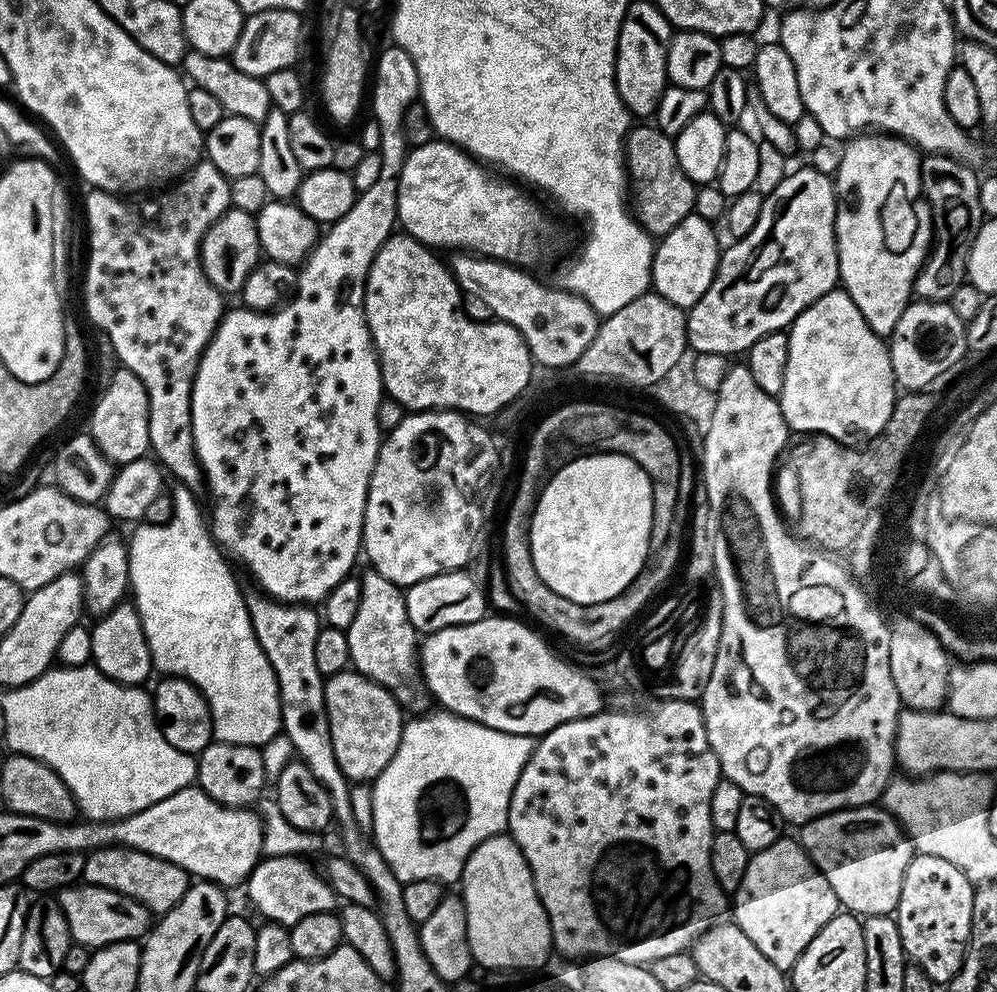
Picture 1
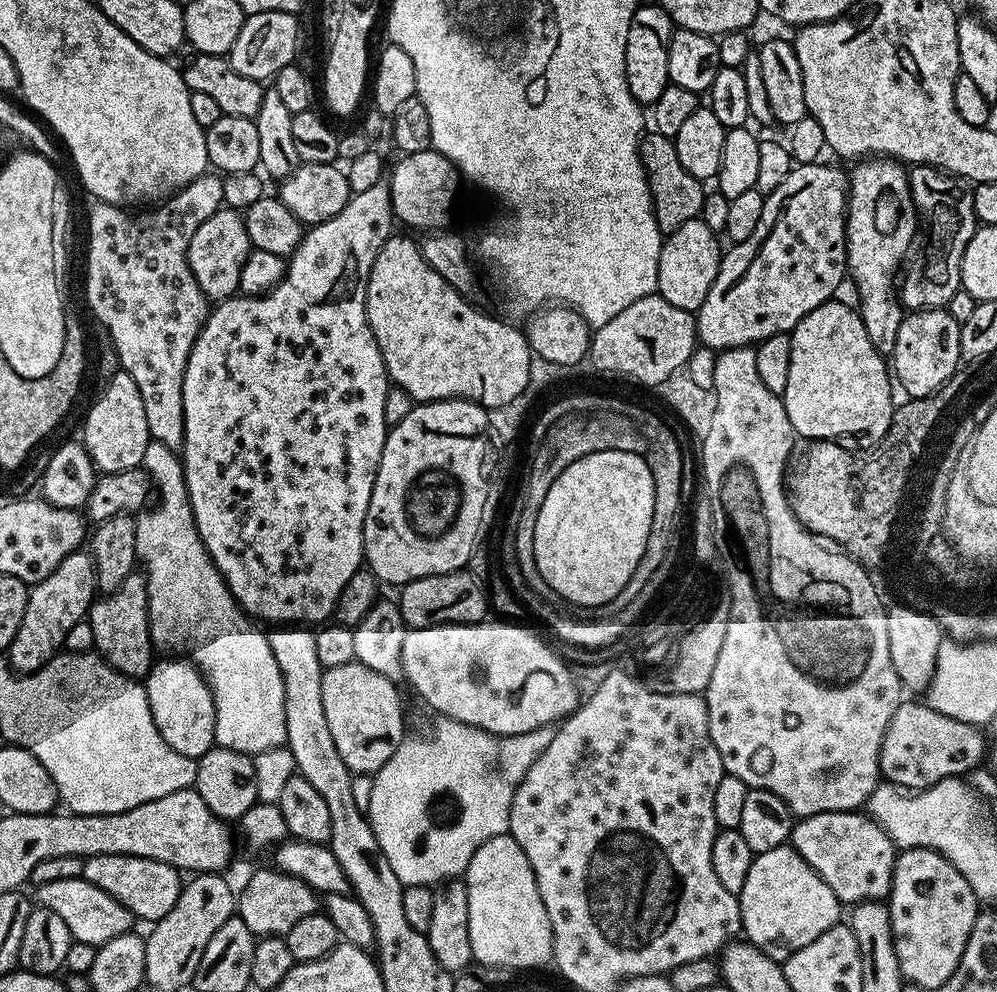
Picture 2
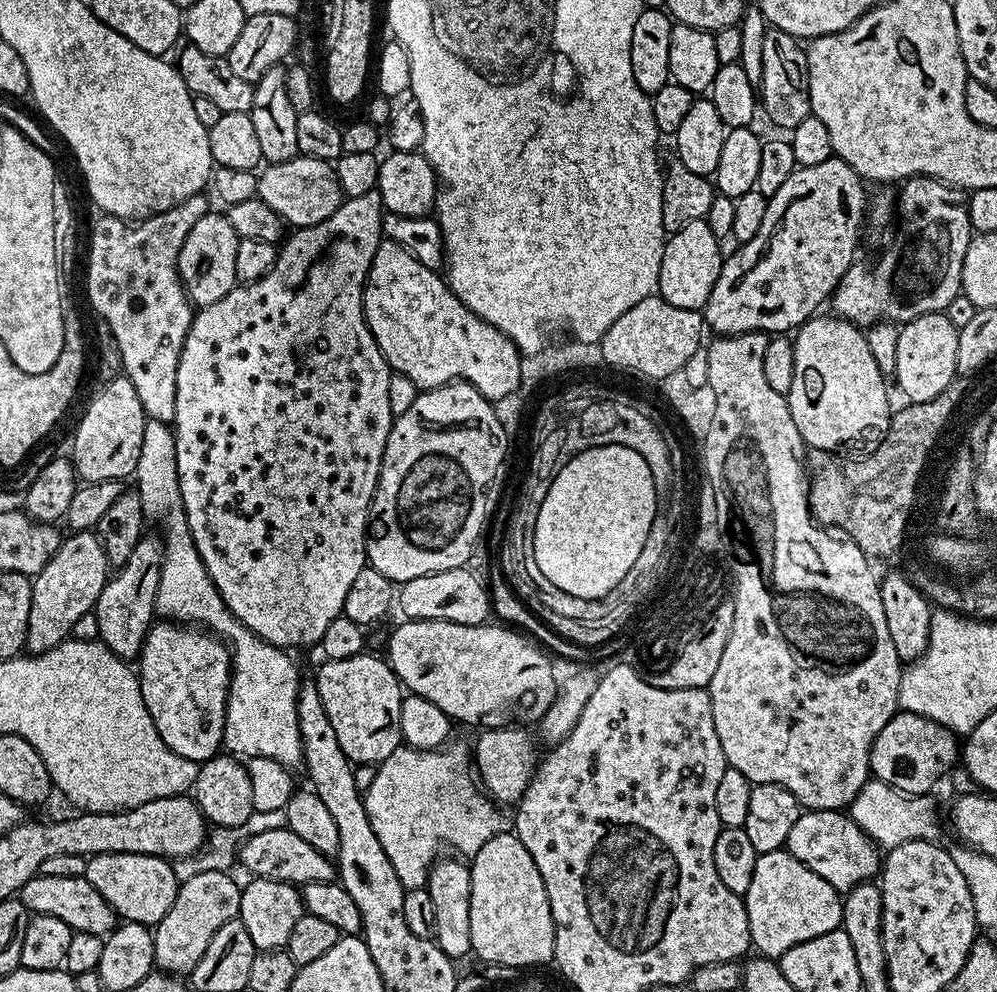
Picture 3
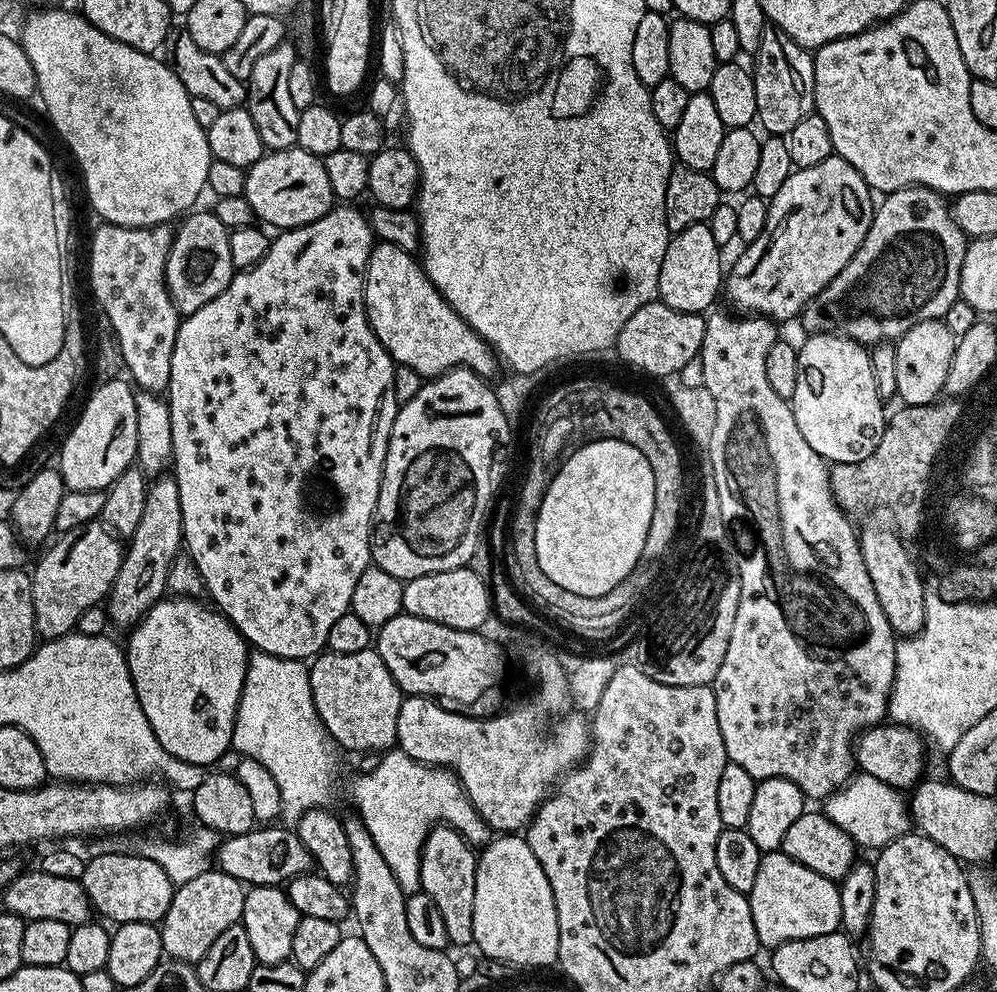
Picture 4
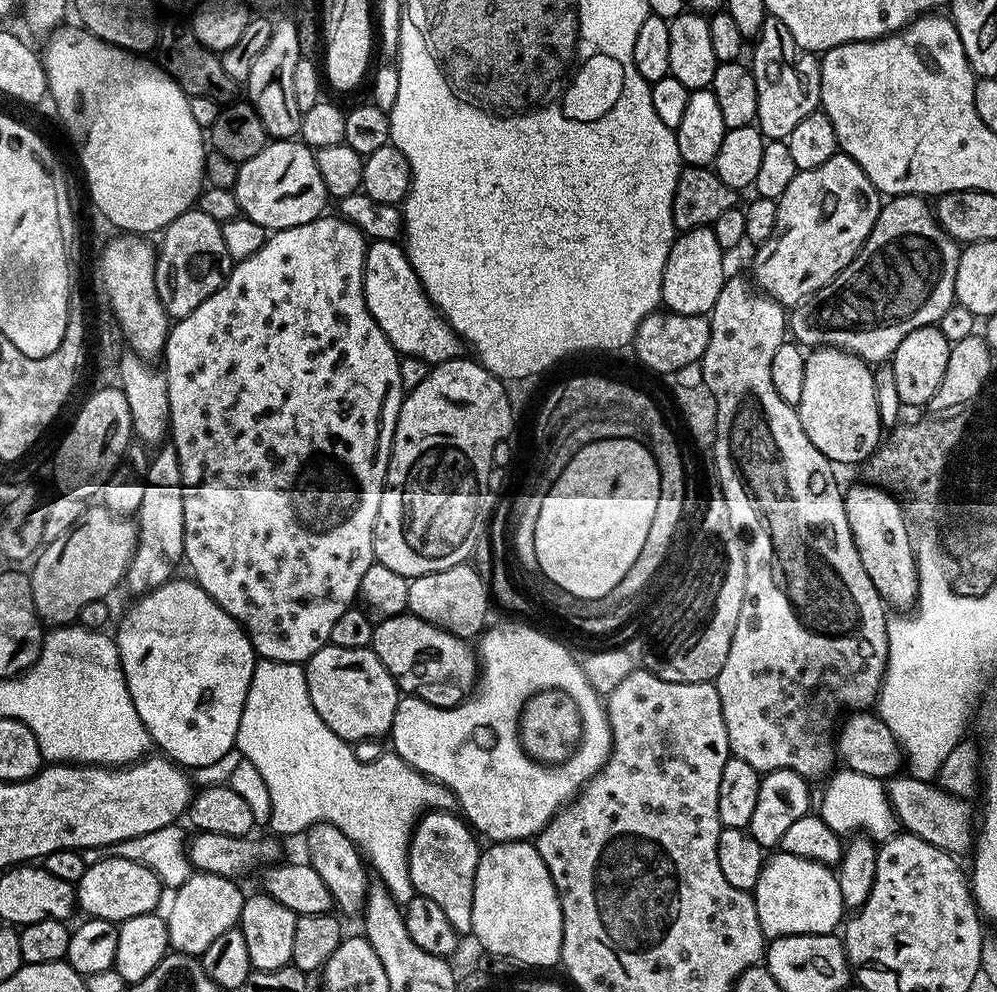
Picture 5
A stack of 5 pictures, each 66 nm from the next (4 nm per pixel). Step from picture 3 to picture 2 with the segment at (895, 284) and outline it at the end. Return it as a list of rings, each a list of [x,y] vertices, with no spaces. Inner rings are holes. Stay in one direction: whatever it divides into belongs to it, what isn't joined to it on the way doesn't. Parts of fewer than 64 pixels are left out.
[[[918,164],[911,169],[908,172],[908,185],[917,213],[923,223],[924,220],[928,223],[928,240],[932,244],[926,245],[920,256],[913,255],[907,261],[898,280],[898,300],[908,310],[944,308],[950,298],[961,291],[962,254],[966,254],[966,246],[978,227],[974,214],[973,185],[929,164]]]

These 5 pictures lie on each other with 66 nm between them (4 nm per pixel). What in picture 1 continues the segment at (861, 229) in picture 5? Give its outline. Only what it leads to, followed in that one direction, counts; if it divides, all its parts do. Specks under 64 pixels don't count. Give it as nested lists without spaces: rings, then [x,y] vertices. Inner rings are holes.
[[[816,168],[789,171],[778,186],[764,197],[762,214],[754,222],[754,230],[741,240],[729,243],[721,251],[720,265],[716,267],[710,290],[698,298],[693,308],[687,309],[688,348],[693,353],[722,354],[729,358],[735,352],[747,353],[758,338],[771,332],[783,332],[796,321],[822,294],[837,291],[840,284],[838,246],[836,245],[836,185],[833,177]]]

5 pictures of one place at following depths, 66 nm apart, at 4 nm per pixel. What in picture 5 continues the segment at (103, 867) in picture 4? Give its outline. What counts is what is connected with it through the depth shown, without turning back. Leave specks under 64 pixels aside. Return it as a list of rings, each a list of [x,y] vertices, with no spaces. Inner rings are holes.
[[[108,858],[85,867],[82,878],[76,883],[76,906],[81,913],[84,911],[83,915],[89,920],[105,920],[119,926],[123,920],[138,918],[138,914],[156,912],[159,909],[160,892],[162,893],[162,885],[154,870],[129,859]]]

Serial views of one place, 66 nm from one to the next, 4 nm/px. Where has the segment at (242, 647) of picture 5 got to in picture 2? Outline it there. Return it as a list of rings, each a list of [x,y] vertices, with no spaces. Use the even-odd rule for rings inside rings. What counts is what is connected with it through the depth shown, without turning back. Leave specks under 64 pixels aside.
[[[157,659],[153,663],[152,671],[146,677],[144,689],[146,690],[146,698],[150,702],[150,714],[154,714],[154,726],[158,726],[158,734],[162,734],[165,742],[174,750],[178,750],[178,754],[199,758],[202,754],[209,752],[216,744],[216,739],[214,738],[216,715],[214,714],[212,691],[207,679],[202,675],[200,669],[192,663],[191,659],[168,659],[172,660]]]

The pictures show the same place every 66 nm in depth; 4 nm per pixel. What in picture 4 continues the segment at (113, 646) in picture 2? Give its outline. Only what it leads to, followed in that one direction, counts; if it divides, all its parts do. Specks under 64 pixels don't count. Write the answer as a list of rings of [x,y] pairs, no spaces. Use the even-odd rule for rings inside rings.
[[[161,474],[148,485],[146,510],[142,510],[138,530],[134,530],[127,541],[124,560],[106,597],[107,619],[113,625],[116,623],[123,630],[135,628],[138,621],[162,599],[168,587],[168,570],[181,555],[183,542],[178,482],[175,475]]]

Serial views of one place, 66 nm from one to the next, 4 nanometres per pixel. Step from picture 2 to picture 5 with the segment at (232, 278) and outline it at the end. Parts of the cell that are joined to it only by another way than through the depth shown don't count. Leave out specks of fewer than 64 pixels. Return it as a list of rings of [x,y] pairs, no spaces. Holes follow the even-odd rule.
[[[189,210],[174,218],[159,237],[156,253],[158,298],[162,298],[162,306],[173,321],[198,310],[210,294],[223,286],[232,270],[234,262],[226,250],[226,238],[222,238],[220,226],[221,221],[210,218],[210,214]]]

